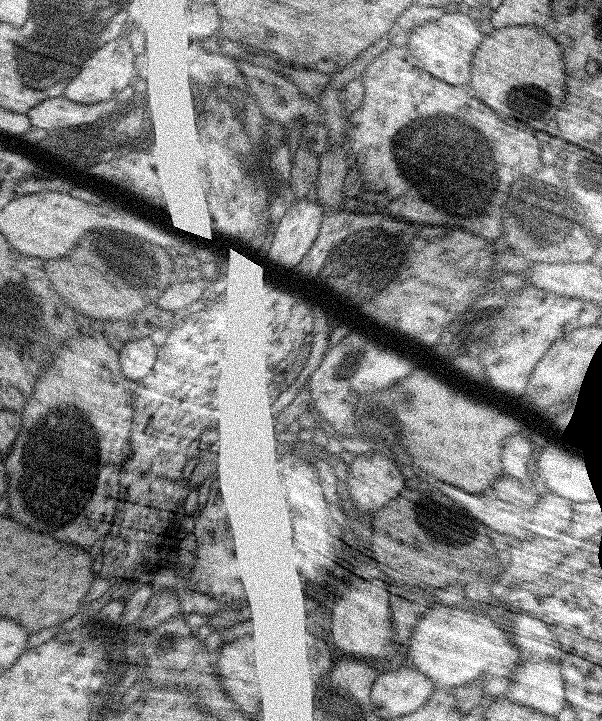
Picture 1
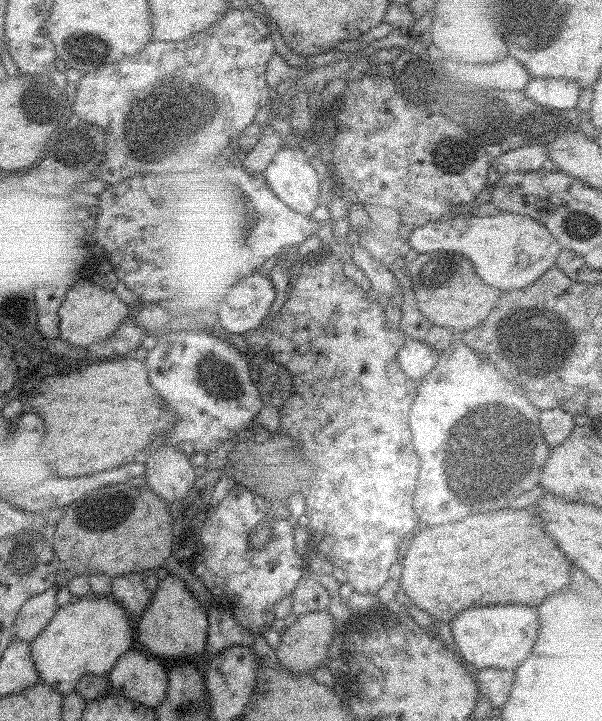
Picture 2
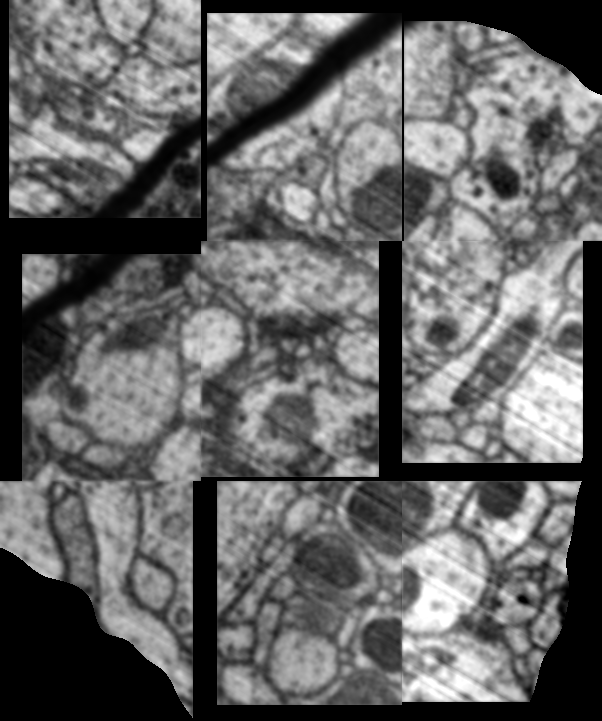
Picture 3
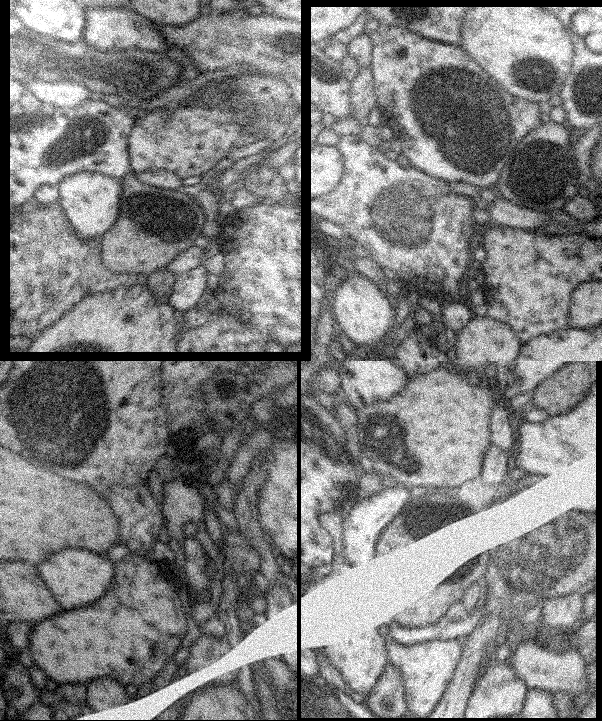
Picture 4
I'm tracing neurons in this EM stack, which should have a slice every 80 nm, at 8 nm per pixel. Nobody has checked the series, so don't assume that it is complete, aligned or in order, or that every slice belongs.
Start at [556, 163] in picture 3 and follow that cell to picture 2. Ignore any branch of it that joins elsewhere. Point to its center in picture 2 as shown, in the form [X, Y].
[532, 158]

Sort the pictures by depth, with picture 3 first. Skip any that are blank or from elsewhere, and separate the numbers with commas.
3, 4, 1, 2

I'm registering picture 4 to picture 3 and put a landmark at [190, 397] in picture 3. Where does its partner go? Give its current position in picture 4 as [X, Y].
[418, 363]

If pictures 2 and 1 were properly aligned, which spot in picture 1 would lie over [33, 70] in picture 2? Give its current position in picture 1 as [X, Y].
[588, 133]

